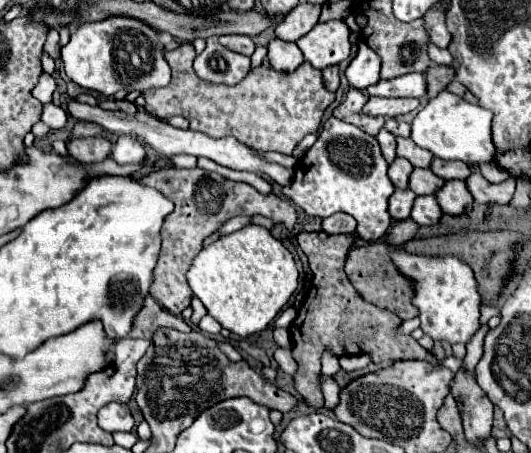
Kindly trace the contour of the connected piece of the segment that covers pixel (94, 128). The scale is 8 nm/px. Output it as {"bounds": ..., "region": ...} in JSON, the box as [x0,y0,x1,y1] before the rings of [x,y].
{"bounds":[71,123,103,139],"region":[[[77,123],[73,133],[71,133],[71,139],[73,137],[93,137],[93,135],[101,135],[103,133],[103,127],[101,125],[95,125],[95,123]]]}

